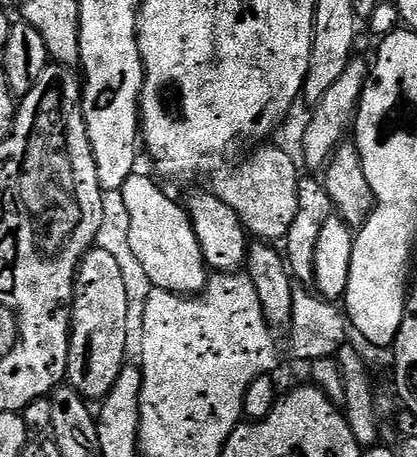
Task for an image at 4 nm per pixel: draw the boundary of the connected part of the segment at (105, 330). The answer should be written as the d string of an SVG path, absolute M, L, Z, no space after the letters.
M94 247L85 252L77 278L73 284L73 311L69 331L68 384L80 397L90 403L100 402L115 387L119 371L127 364L125 348L129 345L129 285L125 282L125 269L109 249Z

